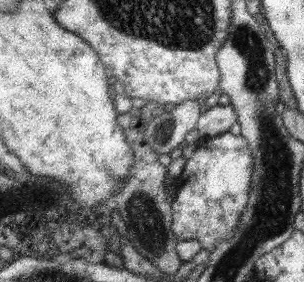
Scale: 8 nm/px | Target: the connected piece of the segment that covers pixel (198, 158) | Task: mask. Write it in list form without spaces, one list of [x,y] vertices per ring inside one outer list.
[[[222,131],[218,136],[198,140],[194,153],[175,178],[177,188],[170,203],[172,210],[169,228],[176,242],[196,239],[200,248],[210,252],[216,249],[218,241],[230,237],[240,223],[244,207],[248,206],[251,176],[251,150],[244,137]]]

